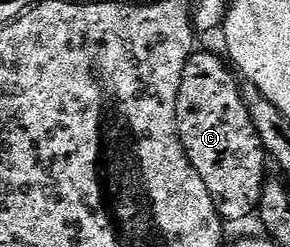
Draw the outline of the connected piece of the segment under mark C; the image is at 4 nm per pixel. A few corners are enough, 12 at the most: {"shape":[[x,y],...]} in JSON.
{"shape":[[195,51],[174,128],[219,214],[251,208],[268,158],[235,74]]}

